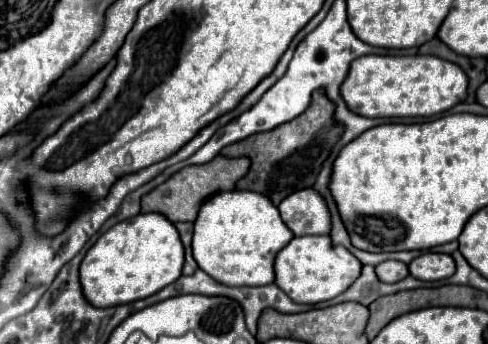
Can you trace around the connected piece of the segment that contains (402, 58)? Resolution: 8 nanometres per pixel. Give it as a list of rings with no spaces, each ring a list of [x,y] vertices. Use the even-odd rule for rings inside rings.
[[[365,55],[351,63],[349,75],[341,85],[341,95],[349,109],[363,117],[433,117],[449,111],[457,103],[467,99],[469,77],[451,61],[435,55]]]

